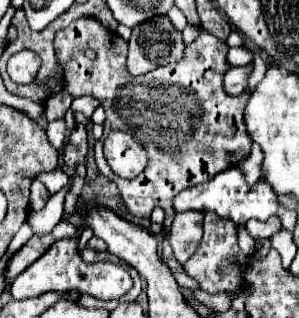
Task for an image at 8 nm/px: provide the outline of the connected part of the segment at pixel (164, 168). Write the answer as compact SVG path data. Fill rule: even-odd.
M82 16L56 34L54 48L64 66L64 90L74 98L90 94L100 100L106 110L100 144L104 144L110 130L124 130L144 144L148 152L146 168L130 180L116 174L110 178L118 184L132 216L148 218L154 208L166 212L164 242L168 242L168 226L176 216L172 206L176 194L188 186L210 180L216 172L238 166L250 154L252 138L244 128L244 108L252 92L244 90L240 96L228 96L224 92L222 82L230 68L226 60L228 44L202 30L202 34L186 46L180 62L160 66L144 76L132 76L126 68L128 44L124 38L104 28L96 18ZM86 50L96 52L96 58L88 58Z

